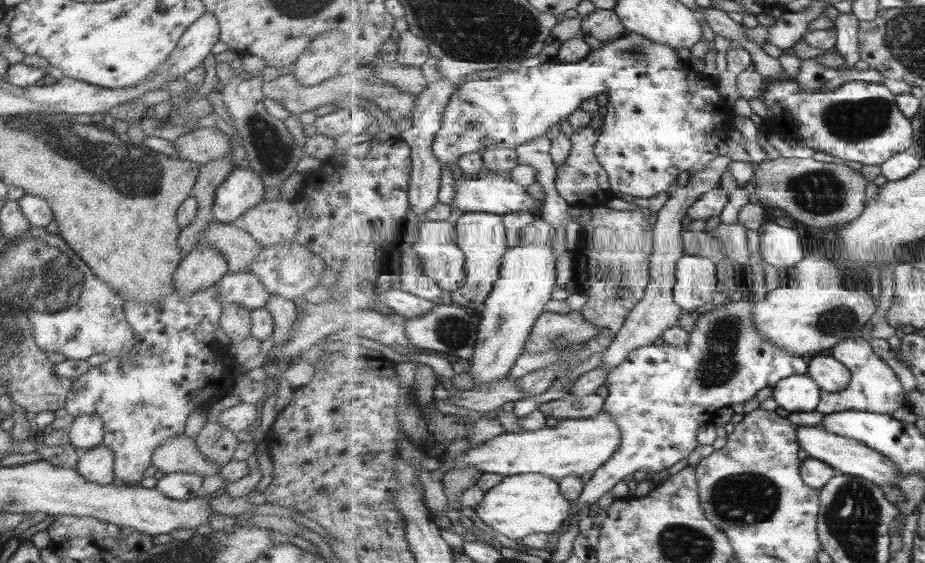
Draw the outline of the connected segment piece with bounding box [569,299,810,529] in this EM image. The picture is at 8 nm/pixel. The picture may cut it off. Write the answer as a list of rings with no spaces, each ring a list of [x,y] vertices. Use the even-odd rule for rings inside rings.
[[[735,300],[729,306],[725,306],[724,308],[720,308],[715,312],[707,312],[706,314],[701,315],[699,317],[697,323],[693,331],[690,333],[690,341],[687,346],[683,348],[678,345],[671,345],[665,342],[661,343],[659,346],[655,344],[650,344],[637,350],[631,351],[631,354],[627,357],[625,362],[622,362],[619,366],[613,367],[610,375],[608,376],[608,380],[606,382],[606,386],[608,387],[608,395],[604,399],[603,410],[608,412],[613,419],[615,419],[615,424],[621,428],[621,433],[623,434],[623,442],[619,447],[619,450],[615,452],[615,454],[610,458],[609,462],[606,462],[598,471],[595,471],[593,476],[584,486],[583,492],[580,494],[580,497],[576,500],[576,503],[572,506],[570,512],[574,515],[570,515],[569,522],[572,523],[571,528],[573,529],[573,524],[578,519],[577,512],[582,510],[581,508],[585,508],[585,506],[589,506],[590,504],[595,504],[595,502],[599,502],[611,488],[615,488],[617,486],[617,482],[621,482],[627,474],[632,474],[640,477],[646,472],[656,473],[661,472],[663,469],[667,469],[673,464],[677,464],[679,460],[683,460],[683,458],[687,458],[697,446],[699,446],[698,436],[699,432],[702,430],[703,425],[710,425],[717,416],[717,412],[721,410],[721,408],[729,407],[734,402],[747,402],[747,400],[751,400],[759,390],[763,390],[764,388],[774,388],[776,384],[782,382],[783,379],[787,377],[804,374],[807,375],[810,370],[810,363],[807,362],[806,358],[803,356],[791,356],[790,352],[783,350],[770,342],[770,340],[766,340],[766,338],[762,338],[762,336],[758,333],[758,328],[754,326],[754,311],[753,311],[753,302],[748,300]]]

